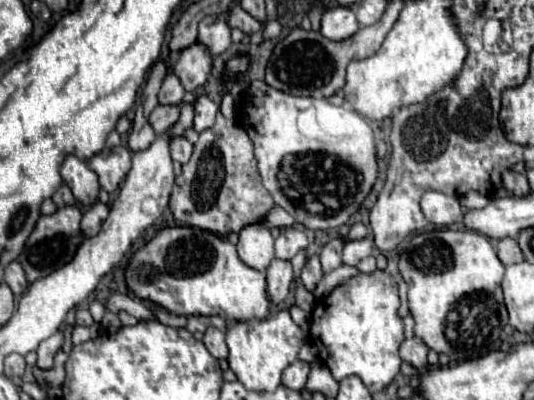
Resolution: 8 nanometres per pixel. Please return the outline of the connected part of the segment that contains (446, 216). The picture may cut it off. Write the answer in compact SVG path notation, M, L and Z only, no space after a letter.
M426 191L420 205L426 219L434 225L452 225L462 219L462 205L458 197L444 195L440 191Z

